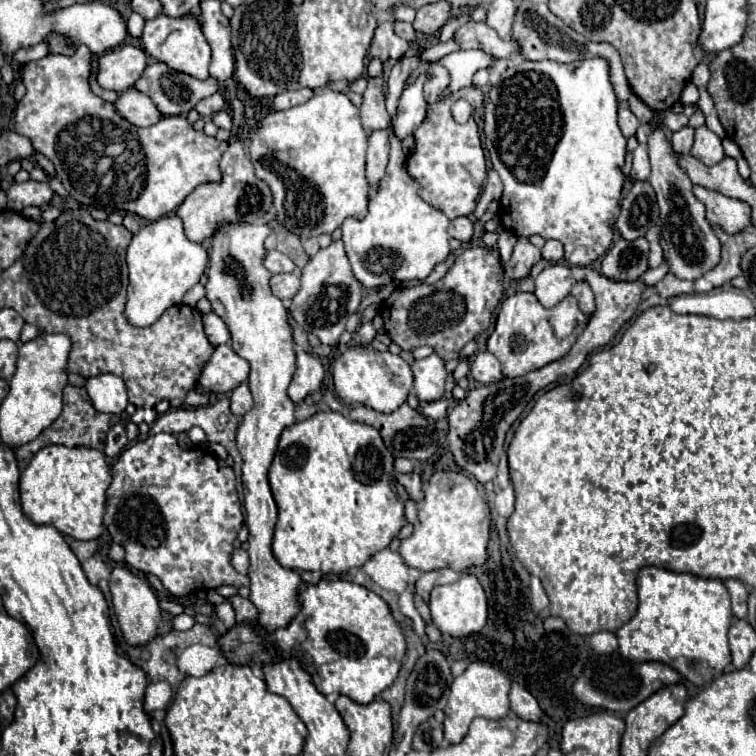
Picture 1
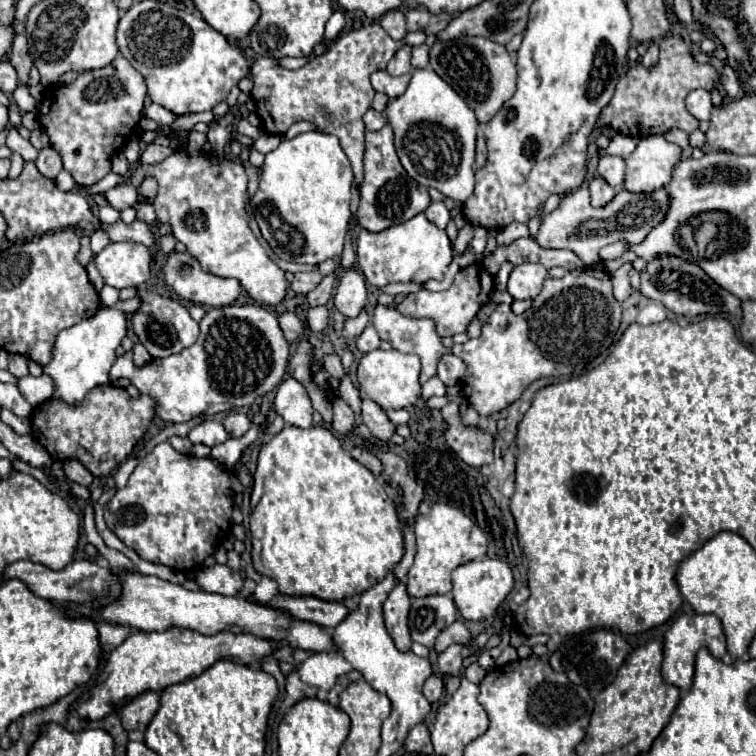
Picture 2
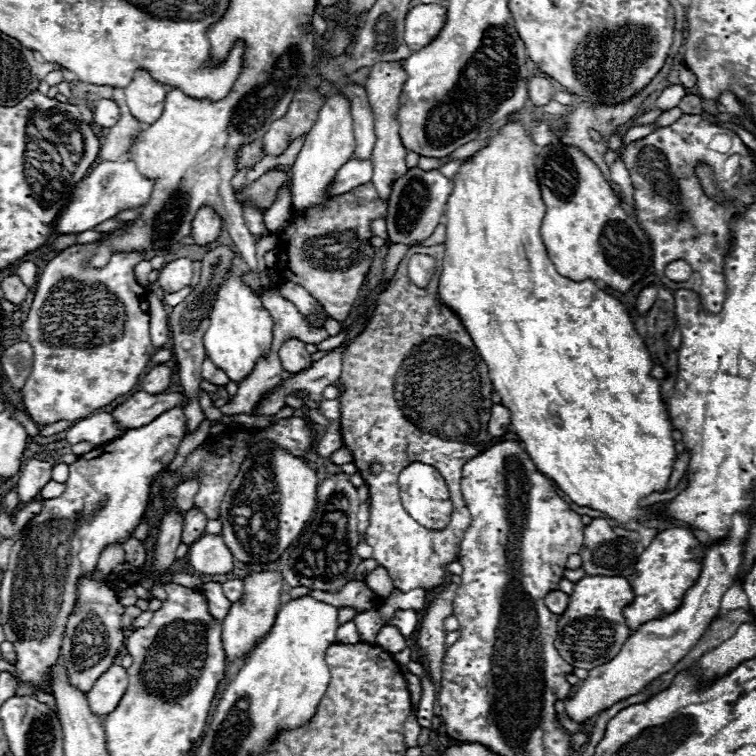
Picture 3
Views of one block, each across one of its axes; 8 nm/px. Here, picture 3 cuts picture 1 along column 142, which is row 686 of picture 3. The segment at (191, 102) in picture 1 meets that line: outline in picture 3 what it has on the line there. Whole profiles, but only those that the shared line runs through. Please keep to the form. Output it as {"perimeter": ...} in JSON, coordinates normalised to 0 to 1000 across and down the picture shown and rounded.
{"perimeter":[[[108,765],[103,770],[103,794],[95,815],[90,817],[87,841],[82,847],[82,873],[87,889],[93,892],[93,902],[103,907],[111,918],[122,913],[124,902],[153,876],[156,862],[164,857],[164,833],[161,833],[161,812],[164,802],[156,799],[153,783],[130,765]]]}

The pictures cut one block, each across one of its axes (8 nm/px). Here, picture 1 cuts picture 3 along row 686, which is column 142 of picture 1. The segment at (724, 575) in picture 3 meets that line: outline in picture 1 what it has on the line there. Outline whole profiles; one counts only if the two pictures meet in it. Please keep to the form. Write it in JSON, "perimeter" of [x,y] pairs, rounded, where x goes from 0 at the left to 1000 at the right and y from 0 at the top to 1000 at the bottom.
{"perimeter":[[[153,749],[146,759],[146,786],[148,786],[148,802],[153,810],[153,817],[159,823],[159,831],[164,836],[167,849],[185,854],[198,849],[209,839],[209,823],[212,823],[212,802],[206,783],[196,772],[196,767],[180,757],[175,757],[167,749]]]}

